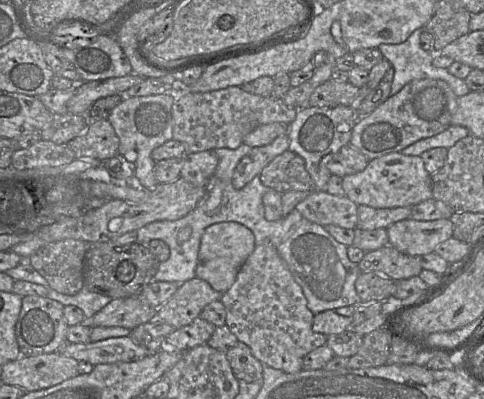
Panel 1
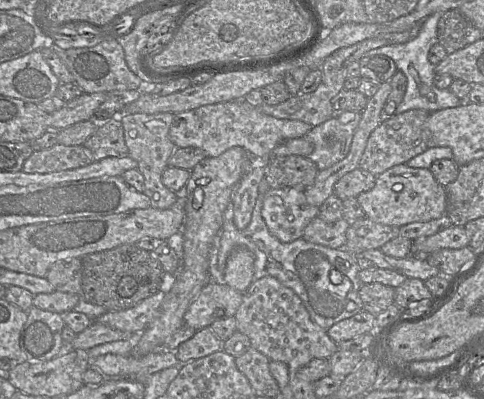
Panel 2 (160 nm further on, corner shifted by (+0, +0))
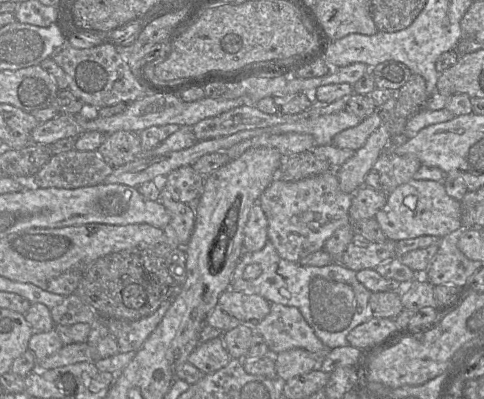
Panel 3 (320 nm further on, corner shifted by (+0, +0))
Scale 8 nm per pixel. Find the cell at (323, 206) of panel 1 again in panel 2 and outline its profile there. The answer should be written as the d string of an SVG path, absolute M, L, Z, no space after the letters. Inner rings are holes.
M318 216L304 229L302 238L307 242L332 249L345 249L346 233L349 227L350 223L345 218L328 223Z

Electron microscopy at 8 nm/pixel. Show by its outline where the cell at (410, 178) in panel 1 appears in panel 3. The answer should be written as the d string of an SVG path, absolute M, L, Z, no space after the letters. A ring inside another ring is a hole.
M414 178L387 195L387 202L375 219L386 237L395 242L420 236L443 238L462 227L461 204L448 195L443 183Z

